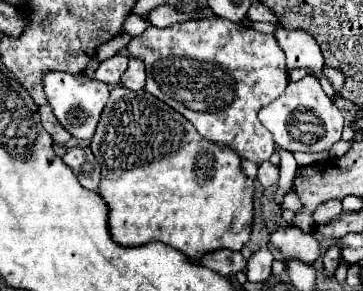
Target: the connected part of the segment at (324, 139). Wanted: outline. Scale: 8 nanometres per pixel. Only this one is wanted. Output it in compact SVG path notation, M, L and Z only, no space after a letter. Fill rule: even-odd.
M304 76L298 82L290 82L284 94L272 102L266 110L260 110L260 122L274 136L276 146L288 152L324 152L330 150L342 136L344 118L336 104L326 96L320 82L312 76Z

